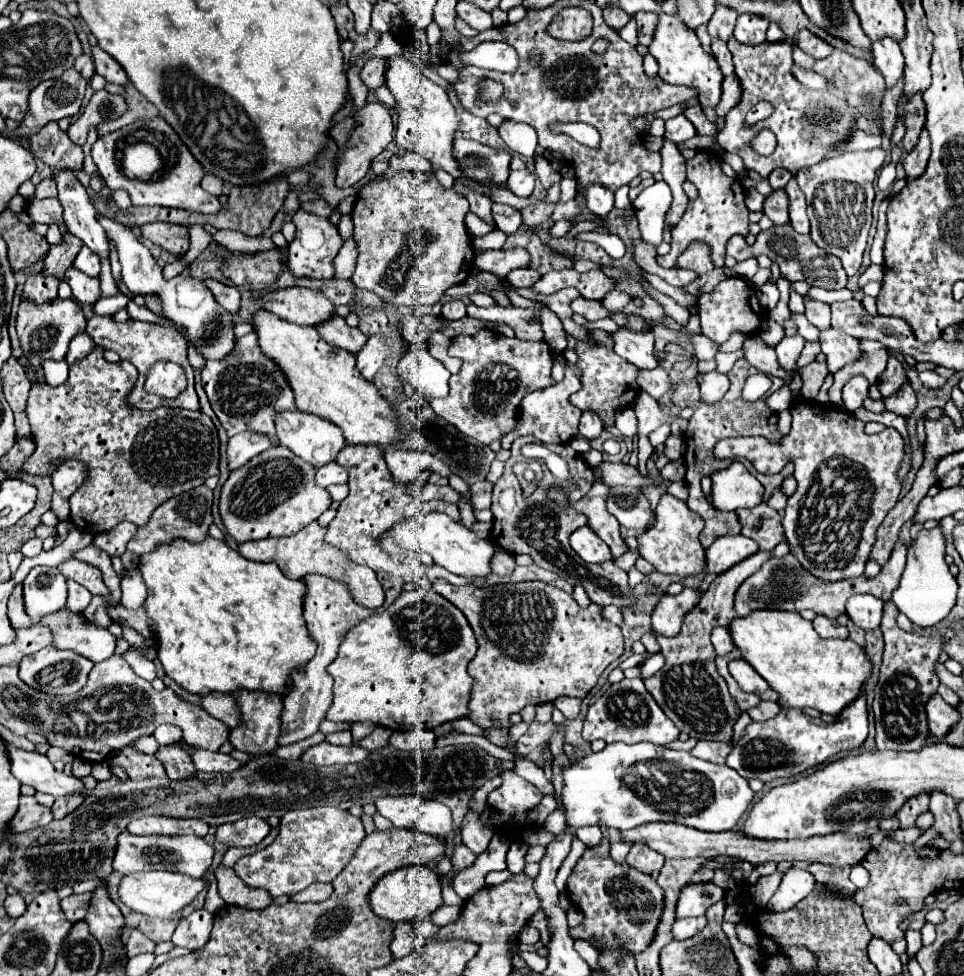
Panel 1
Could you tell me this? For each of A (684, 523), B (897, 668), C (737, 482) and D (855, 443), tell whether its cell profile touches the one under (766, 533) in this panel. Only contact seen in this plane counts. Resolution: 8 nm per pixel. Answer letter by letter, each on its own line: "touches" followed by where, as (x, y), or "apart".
A: apart
B: apart
C: touches (745, 508)
D: touches (782, 525)

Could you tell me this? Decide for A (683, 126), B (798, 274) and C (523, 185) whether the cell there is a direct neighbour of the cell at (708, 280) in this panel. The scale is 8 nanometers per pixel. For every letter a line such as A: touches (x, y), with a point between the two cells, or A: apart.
A: apart
B: apart
C: apart

